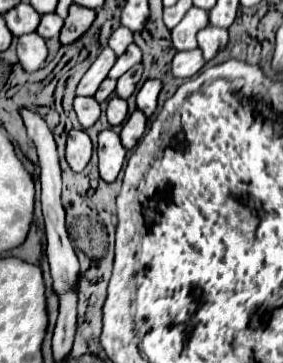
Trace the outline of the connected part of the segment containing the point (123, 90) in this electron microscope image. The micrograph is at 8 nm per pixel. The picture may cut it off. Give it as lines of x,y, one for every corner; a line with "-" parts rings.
141,64
133,66
131,70
127,70
127,74
123,74
123,76
117,80
117,90
115,90
115,94
127,100
127,98
135,92
135,88
137,88
137,84
139,84
139,80
141,80
141,74
143,74
143,66
141,66

